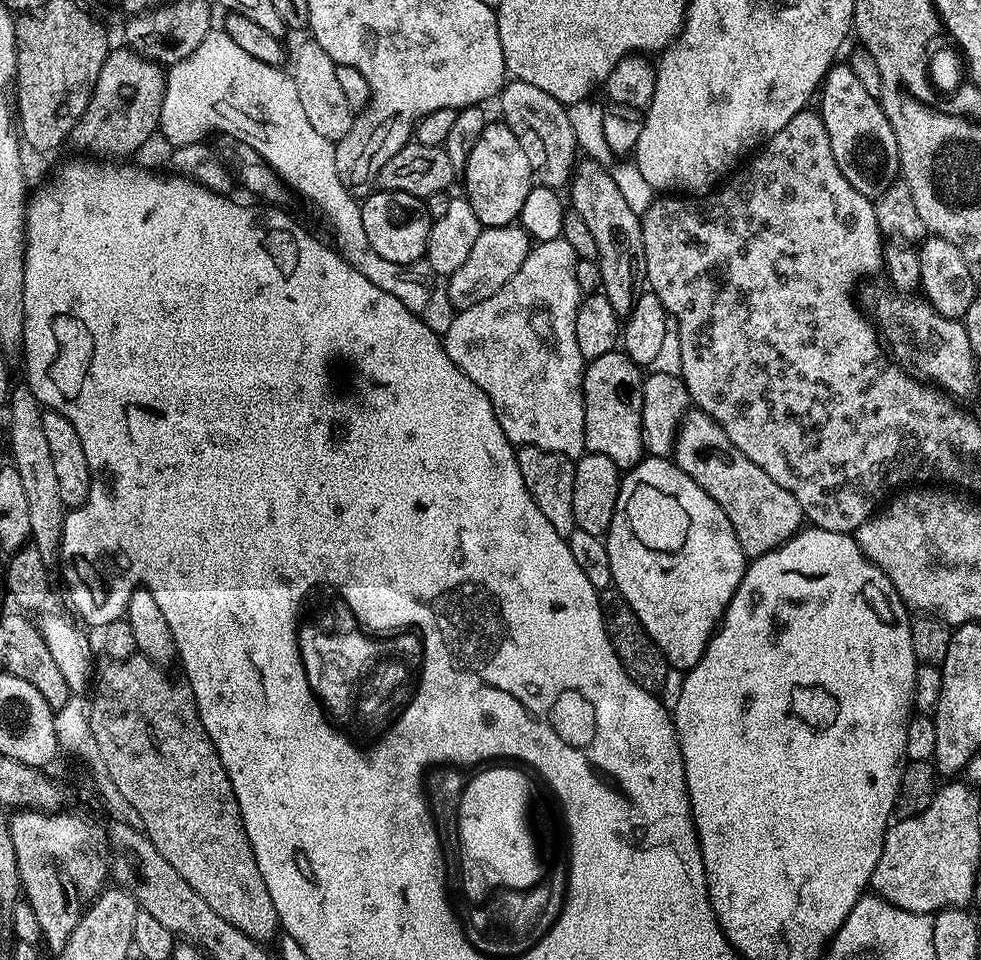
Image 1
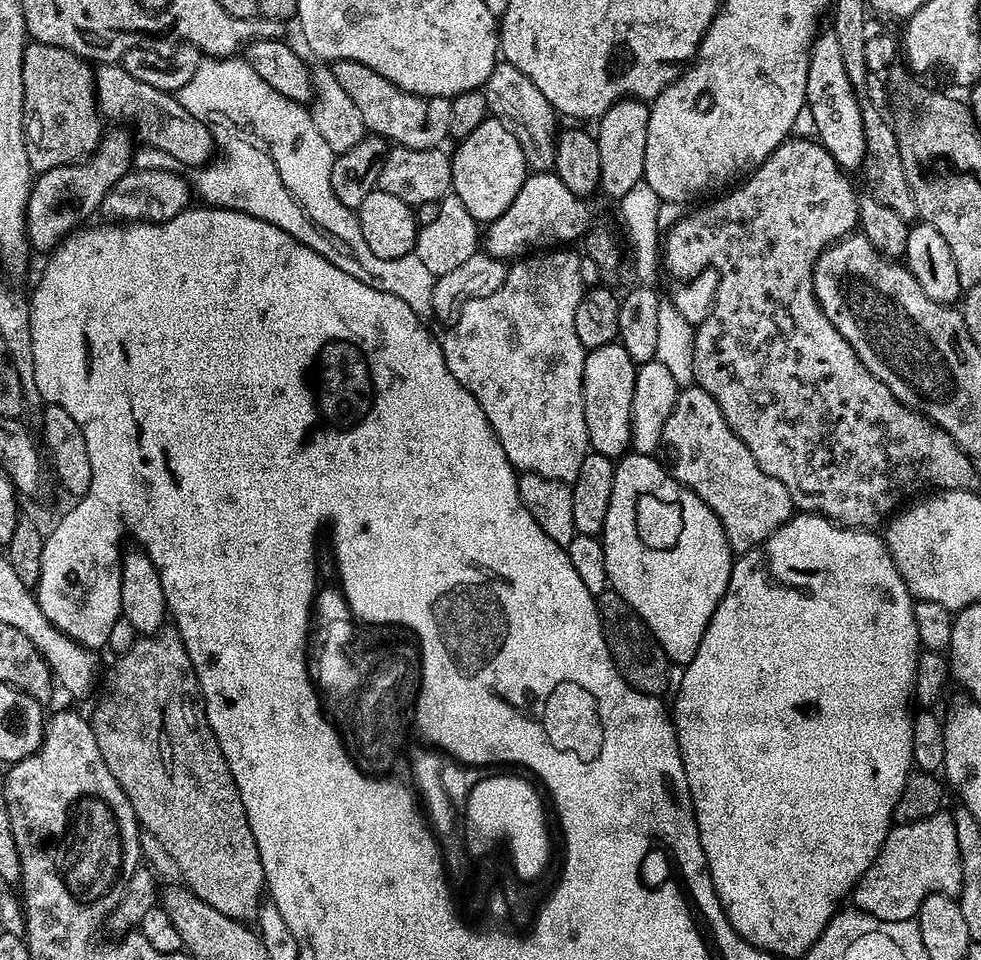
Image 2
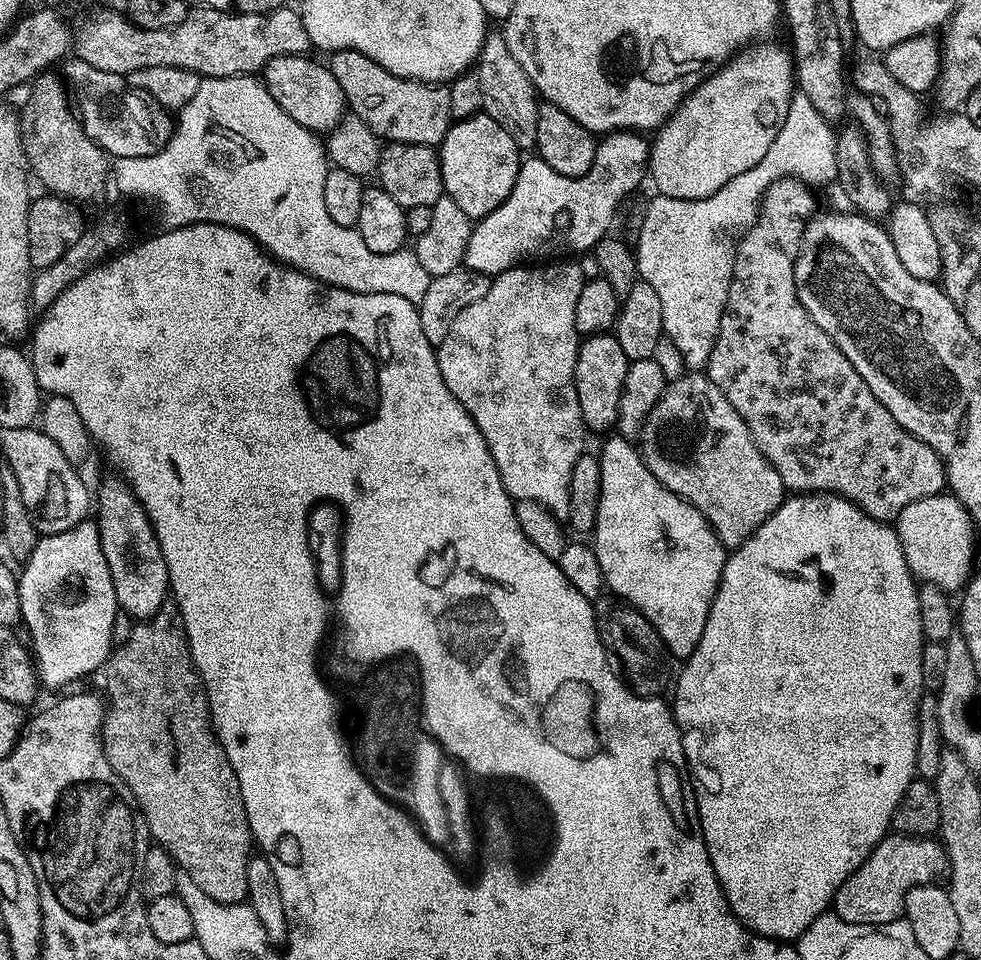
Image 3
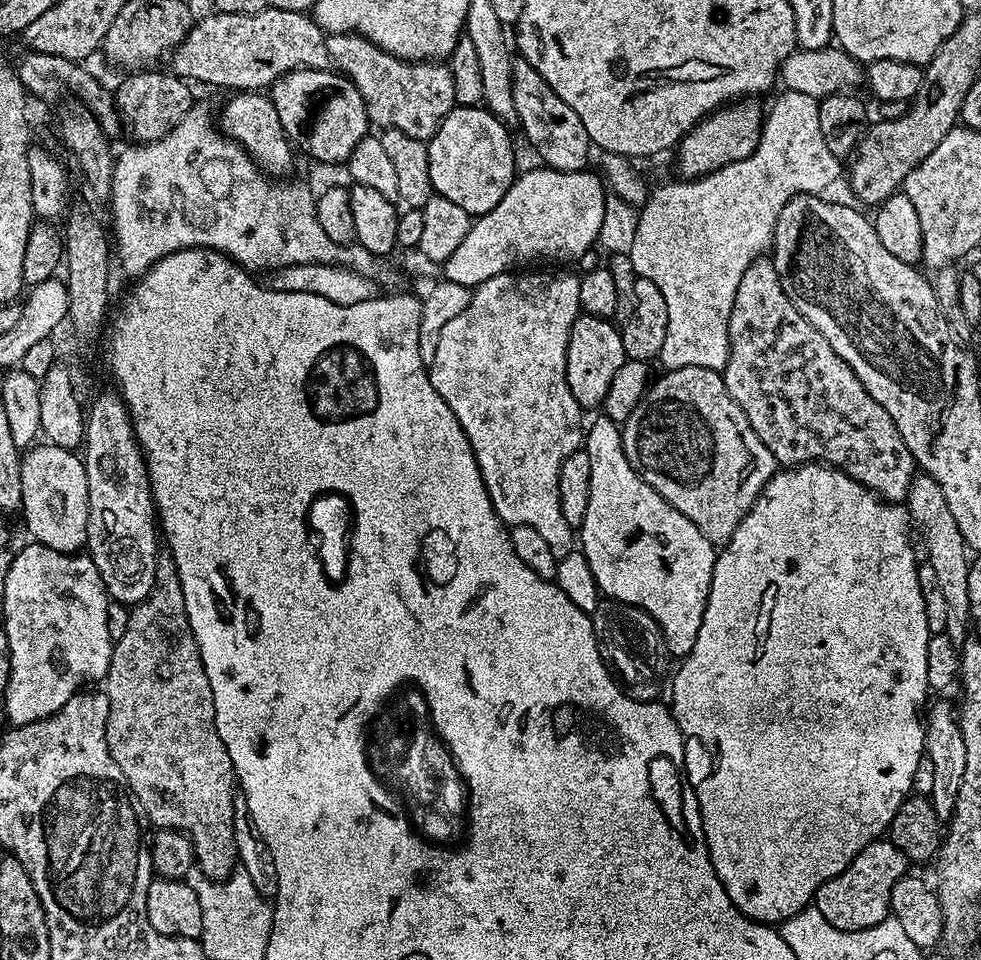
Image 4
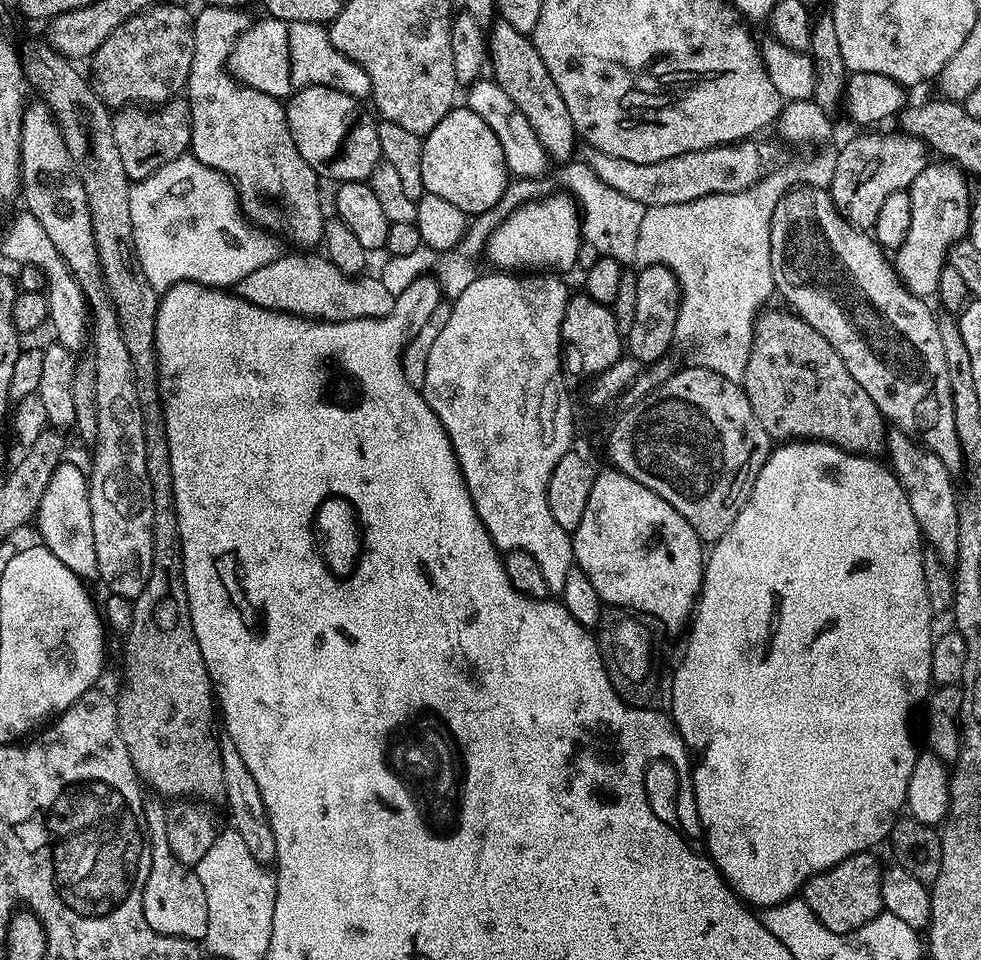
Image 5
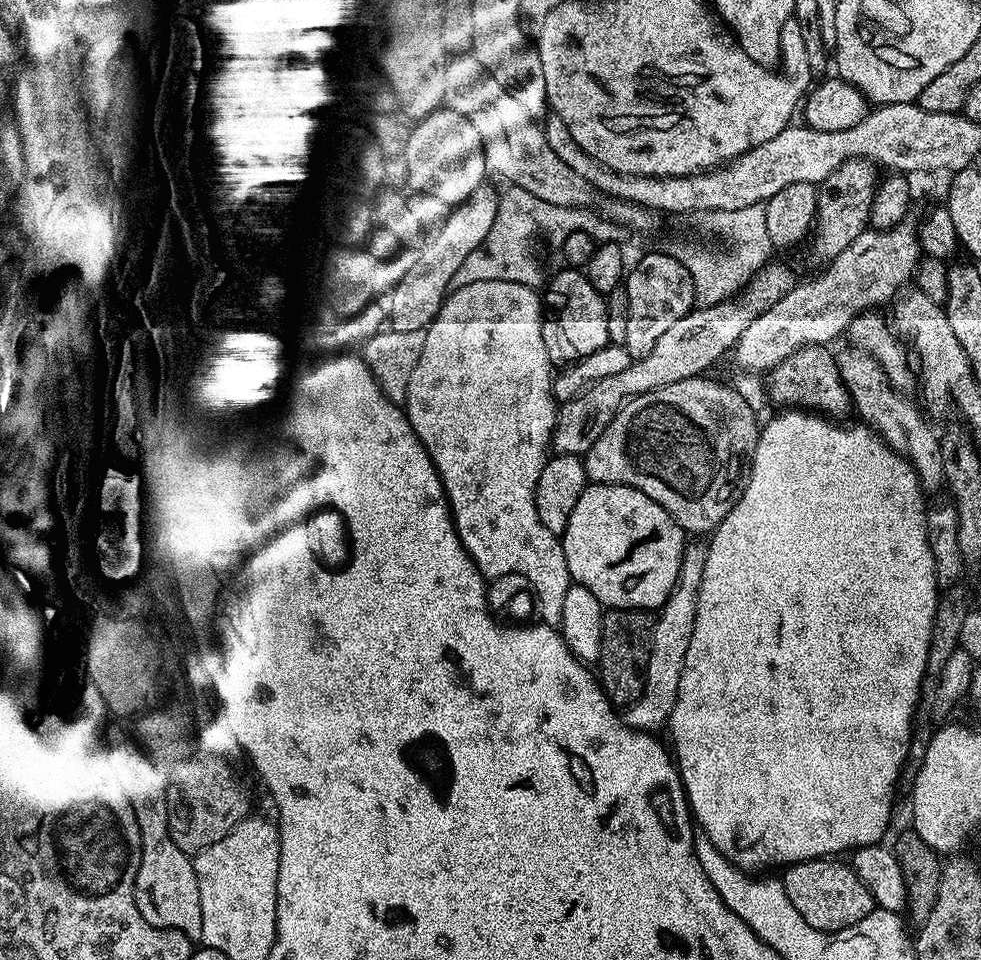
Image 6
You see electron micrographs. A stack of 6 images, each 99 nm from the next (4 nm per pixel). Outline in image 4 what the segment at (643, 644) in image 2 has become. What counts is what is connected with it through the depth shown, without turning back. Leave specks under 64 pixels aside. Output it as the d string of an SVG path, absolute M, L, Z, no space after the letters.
M611 598L601 599L590 615L596 645L608 673L630 698L656 700L659 692L666 688L670 657L662 630L654 618L650 618L650 614L638 606Z

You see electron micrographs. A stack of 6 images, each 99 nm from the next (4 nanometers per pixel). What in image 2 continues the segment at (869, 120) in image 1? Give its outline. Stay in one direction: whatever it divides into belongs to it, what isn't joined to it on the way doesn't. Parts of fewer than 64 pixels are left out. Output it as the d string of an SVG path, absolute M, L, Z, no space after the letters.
M824 30L812 41L806 74L806 107L814 118L818 142L845 170L859 169L866 154L866 135L863 133L859 96L846 78L841 49L831 30Z

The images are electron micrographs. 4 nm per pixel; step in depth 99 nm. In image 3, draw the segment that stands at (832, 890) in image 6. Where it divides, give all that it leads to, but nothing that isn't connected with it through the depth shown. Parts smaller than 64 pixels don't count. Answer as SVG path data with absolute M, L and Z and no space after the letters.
M889 834L869 854L866 862L838 886L830 908L838 918L851 924L889 924L891 920L901 919L904 899L914 886L943 881L949 872L948 855L939 839Z

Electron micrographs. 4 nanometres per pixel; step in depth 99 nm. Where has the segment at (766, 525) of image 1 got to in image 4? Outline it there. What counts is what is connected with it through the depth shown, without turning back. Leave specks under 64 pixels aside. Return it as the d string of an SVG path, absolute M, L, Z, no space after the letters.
M686 366L665 371L663 374L665 376L660 376L657 380L655 377L649 383L648 391L644 393L643 402L634 406L634 414L630 414L630 418L626 418L626 422L622 426L620 441L624 447L624 453L630 466L634 466L634 470L639 476L647 484L654 486L654 490L658 490L658 494L662 494L662 498L666 498L666 502L670 502L670 506L674 506L674 510L686 514L686 518L690 518L690 522L694 522L694 526L698 526L698 530L702 530L702 534L706 534L709 542L723 546L732 537L734 530L738 530L742 518L746 518L746 514L754 506L754 502L762 494L762 490L768 485L770 478L776 475L778 471L776 459L774 454L770 454L770 450L766 450L762 438L758 438L758 434L754 434L754 426L750 426L746 414L742 414L742 406L738 406L738 402L734 402L734 398L730 398L721 373L706 370L702 366Z

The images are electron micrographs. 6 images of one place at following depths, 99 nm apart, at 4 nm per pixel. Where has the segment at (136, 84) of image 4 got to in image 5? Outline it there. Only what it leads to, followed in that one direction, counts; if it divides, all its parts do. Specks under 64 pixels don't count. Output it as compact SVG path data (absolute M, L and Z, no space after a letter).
M173 98L155 110L125 106L112 117L115 145L132 182L154 174L166 162L185 155L192 142L192 115L187 99Z

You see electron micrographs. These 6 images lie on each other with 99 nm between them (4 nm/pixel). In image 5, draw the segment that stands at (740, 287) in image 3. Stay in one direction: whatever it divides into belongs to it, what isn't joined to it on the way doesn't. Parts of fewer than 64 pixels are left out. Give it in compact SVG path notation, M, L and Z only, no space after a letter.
M764 310L757 315L752 325L750 358L742 381L750 410L754 410L754 418L762 422L762 430L766 430L766 434L776 442L821 440L823 444L833 444L847 452L879 453L885 447L886 421L878 406L874 406L870 394L854 382L834 346L830 346L814 326L791 310L783 311Z

